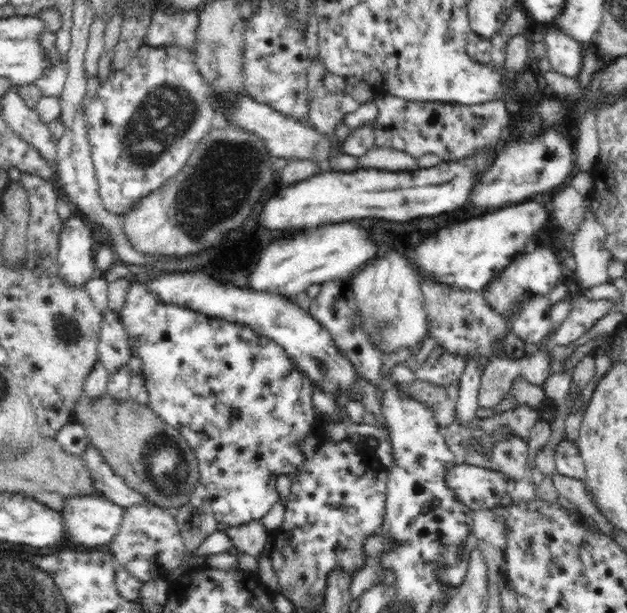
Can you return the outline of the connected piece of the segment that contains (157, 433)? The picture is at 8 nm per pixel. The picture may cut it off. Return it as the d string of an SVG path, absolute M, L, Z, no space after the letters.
M103 393L94 400L89 400L83 395L74 404L74 417L87 430L89 444L100 451L106 463L125 480L130 488L143 494L151 504L169 511L188 504L190 492L198 483L198 460L195 458L195 452L184 441L178 429L167 425L148 404L140 404L131 397L127 400L114 400L107 393Z

